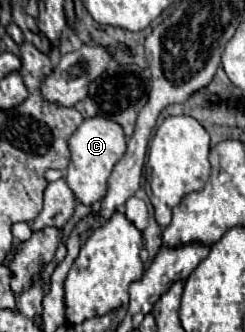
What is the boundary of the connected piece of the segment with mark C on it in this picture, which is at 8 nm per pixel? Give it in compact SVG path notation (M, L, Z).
M103 116L85 118L83 124L69 138L69 150L71 150L71 162L67 168L67 184L85 206L91 206L103 196L103 190L107 190L107 178L113 166L125 154L123 128L117 122L111 122L109 118Z

